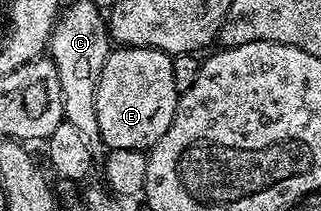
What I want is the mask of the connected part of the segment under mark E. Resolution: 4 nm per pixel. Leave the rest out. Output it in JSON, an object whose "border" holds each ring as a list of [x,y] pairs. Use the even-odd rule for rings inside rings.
{"border":[[[117,47],[109,53],[96,78],[99,135],[106,150],[148,151],[171,127],[179,96],[172,65],[173,57],[162,49]]]}

